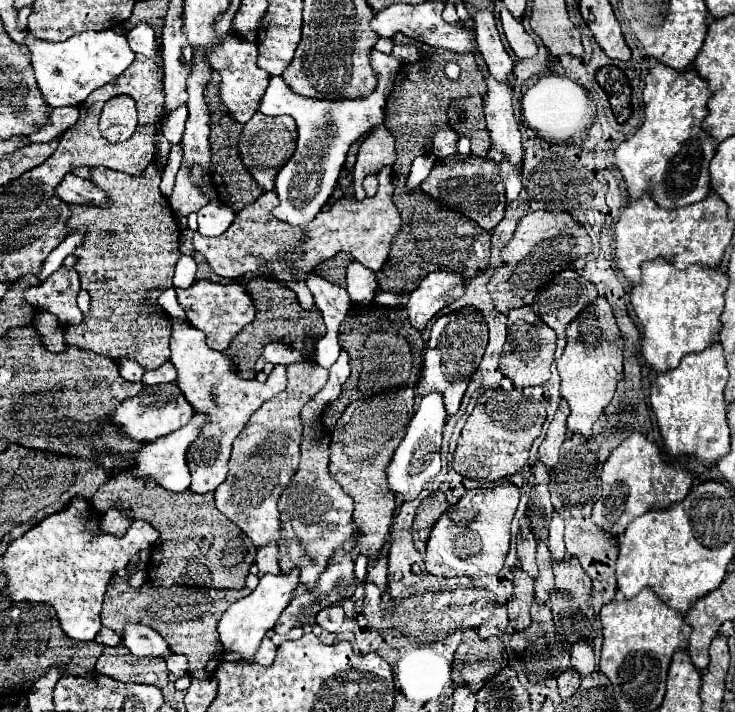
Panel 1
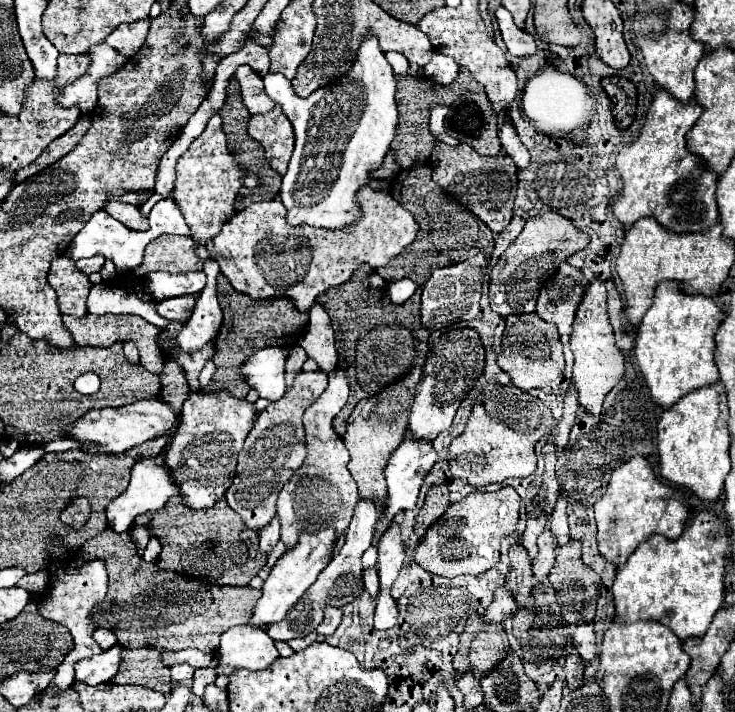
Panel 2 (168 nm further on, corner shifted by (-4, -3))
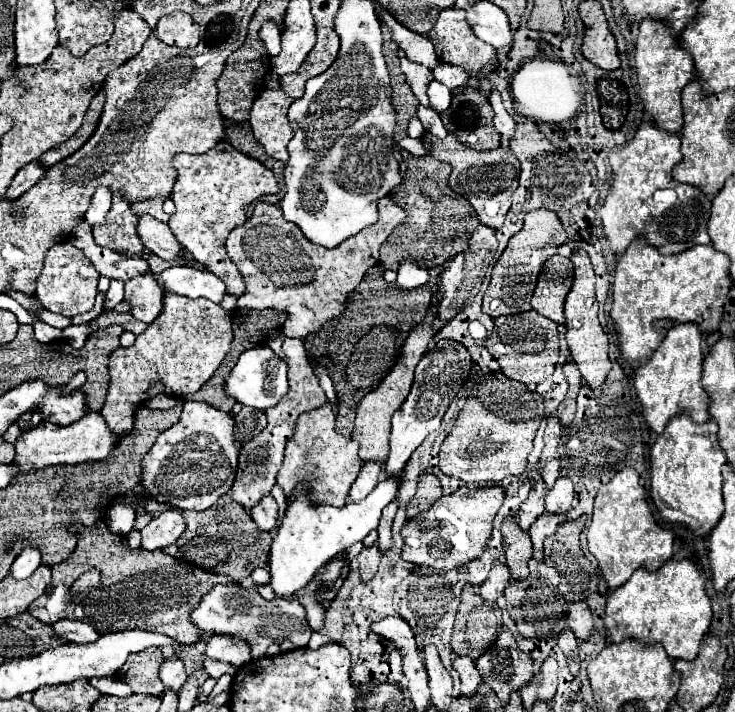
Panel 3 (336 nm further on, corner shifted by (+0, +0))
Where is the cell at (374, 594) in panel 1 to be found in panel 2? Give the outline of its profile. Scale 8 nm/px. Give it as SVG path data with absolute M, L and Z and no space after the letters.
M369 566L363 570L363 584L367 588L367 592L375 598L377 592L379 592L379 576L377 576L377 568L375 566Z

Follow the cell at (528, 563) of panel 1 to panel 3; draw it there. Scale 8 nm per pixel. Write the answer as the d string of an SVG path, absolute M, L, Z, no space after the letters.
M535 471L529 473L529 479L531 479L531 493L519 509L519 525L525 533L537 521L537 517L541 517L545 513L545 505L543 505L543 501L545 501L545 483L539 477L539 473L535 473Z

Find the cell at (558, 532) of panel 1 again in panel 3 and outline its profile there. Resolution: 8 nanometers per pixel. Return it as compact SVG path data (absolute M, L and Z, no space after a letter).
M559 477L553 485L553 489L547 493L547 511L549 513L567 513L571 507L571 499L573 499L573 487L567 485L569 479L567 477Z

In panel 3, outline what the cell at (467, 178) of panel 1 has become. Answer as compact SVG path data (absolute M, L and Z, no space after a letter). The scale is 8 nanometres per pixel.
M423 133L421 141L431 157L451 165L449 187L457 195L463 195L473 205L475 213L479 215L479 221L491 229L501 229L503 219L511 207L511 195L519 185L519 161L513 155L513 151L495 149L489 153L479 153L453 139L453 135L447 135L445 139L437 139L431 133Z

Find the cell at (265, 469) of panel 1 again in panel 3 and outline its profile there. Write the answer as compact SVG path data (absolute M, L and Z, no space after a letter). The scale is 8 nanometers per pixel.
M285 337L283 341L283 353L287 355L287 375L289 375L289 391L285 397L281 397L281 401L267 409L267 427L253 437L251 441L247 441L241 451L239 451L239 467L237 467L237 475L235 475L235 483L231 487L231 499L237 501L241 507L245 509L253 509L263 495L269 495L271 489L275 487L275 477L283 465L285 459L285 445L287 441L293 437L295 433L295 425L297 425L297 417L309 409L317 409L321 407L327 397L317 381L317 377L313 375L313 369L307 361L305 355L305 347L301 339L291 339Z

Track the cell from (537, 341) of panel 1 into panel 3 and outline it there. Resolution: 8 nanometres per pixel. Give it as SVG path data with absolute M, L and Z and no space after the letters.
M533 309L529 313L501 315L501 317L495 319L493 335L485 341L485 347L499 361L501 371L509 379L521 381L525 385L541 383L549 375L553 375L553 369L557 365L557 357L559 357L557 323L553 323L551 319L539 315Z

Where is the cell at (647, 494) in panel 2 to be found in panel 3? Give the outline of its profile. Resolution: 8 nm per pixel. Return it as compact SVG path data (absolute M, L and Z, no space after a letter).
M625 467L599 489L595 497L593 519L587 529L589 551L597 557L599 569L607 579L609 589L623 585L637 567L657 569L665 559L673 555L673 531L657 525L647 491L639 483L639 473L633 467Z

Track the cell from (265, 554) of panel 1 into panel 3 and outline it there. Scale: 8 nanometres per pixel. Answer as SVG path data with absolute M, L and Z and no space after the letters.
M265 495L265 499L261 499L261 503L257 507L253 507L251 517L261 531L271 531L277 525L277 503L275 503L275 499L271 495Z

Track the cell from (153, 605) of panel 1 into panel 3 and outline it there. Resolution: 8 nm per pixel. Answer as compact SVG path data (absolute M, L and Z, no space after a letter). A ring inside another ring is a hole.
M99 521L89 529L79 529L79 535L81 539L71 557L53 567L53 579L49 587L27 609L43 623L77 619L89 623L99 633L145 629L169 635L181 645L193 645L201 639L201 631L191 621L191 611L195 611L195 607L201 603L205 591L209 593L219 583L233 583L233 579L227 575L203 571L167 557L161 551L147 551L141 547L131 549L123 535L113 535L109 527L105 527L105 521ZM91 567L101 571L101 587L71 601L71 583Z

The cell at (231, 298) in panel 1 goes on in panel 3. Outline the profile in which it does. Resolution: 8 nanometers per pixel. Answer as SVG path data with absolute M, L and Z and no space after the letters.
M151 271L125 283L125 299L131 303L131 315L143 323L153 323L163 311L163 291L151 277Z

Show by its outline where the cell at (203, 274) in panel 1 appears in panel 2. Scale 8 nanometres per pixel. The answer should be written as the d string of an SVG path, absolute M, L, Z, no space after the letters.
M219 276L219 302L223 308L223 326L215 340L217 354L215 354L213 362L217 366L217 372L213 374L211 384L207 386L207 392L225 390L229 394L235 394L235 398L245 398L249 392L249 384L239 374L241 364L261 348L267 348L267 346L291 348L291 346L295 346L299 342L301 334L305 332L307 314L295 310L293 300L289 300L289 298L273 298L269 302L259 302L245 294L239 294L221 276Z

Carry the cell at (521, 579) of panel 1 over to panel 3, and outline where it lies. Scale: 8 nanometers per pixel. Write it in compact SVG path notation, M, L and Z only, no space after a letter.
M515 517L503 521L501 533L503 533L503 549L509 573L511 577L515 577L515 581L521 581L529 575L527 563L531 559L531 539L521 531Z

